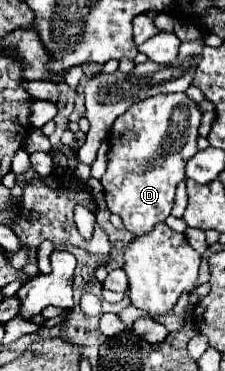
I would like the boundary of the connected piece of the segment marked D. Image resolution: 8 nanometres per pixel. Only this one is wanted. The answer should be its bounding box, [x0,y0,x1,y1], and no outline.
[101,94,201,236]

